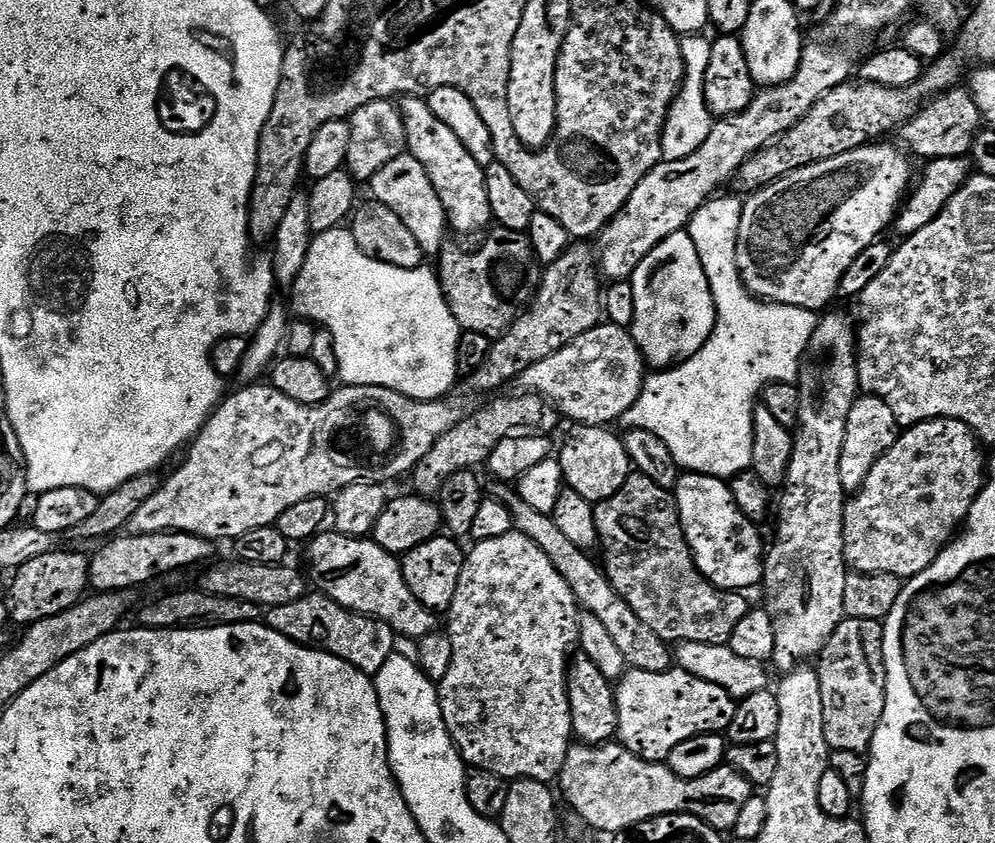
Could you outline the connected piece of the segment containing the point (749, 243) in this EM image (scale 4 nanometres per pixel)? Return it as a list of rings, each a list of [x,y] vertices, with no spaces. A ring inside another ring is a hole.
[[[888,142],[863,144],[861,148],[838,154],[838,158],[826,158],[802,170],[794,170],[744,200],[742,222],[738,226],[738,270],[740,280],[753,296],[777,306],[815,313],[827,309],[827,304],[837,299],[840,280],[846,270],[850,270],[850,262],[854,262],[866,246],[881,239],[887,228],[893,227],[914,180],[909,153],[899,152],[894,145],[884,143]]]

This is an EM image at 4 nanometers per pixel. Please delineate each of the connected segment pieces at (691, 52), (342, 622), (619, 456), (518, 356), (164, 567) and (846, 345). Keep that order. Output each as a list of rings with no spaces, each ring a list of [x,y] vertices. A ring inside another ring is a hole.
[[[688,34],[680,41],[680,53],[684,63],[684,83],[680,86],[680,92],[672,101],[668,117],[664,123],[662,134],[662,158],[666,161],[677,161],[689,157],[710,134],[714,123],[714,117],[708,110],[708,103],[704,97],[704,75],[706,66],[710,66],[710,50],[712,40],[704,34]]]
[[[306,594],[301,600],[267,609],[266,623],[295,644],[334,654],[370,677],[375,677],[376,672],[386,666],[386,658],[394,655],[394,638],[397,634],[386,621],[352,612],[323,594]]]
[[[581,424],[569,429],[564,445],[561,448],[559,445],[558,448],[565,485],[582,494],[582,498],[586,498],[593,506],[601,504],[602,501],[618,494],[618,490],[622,490],[626,478],[634,471],[632,460],[626,454],[623,439],[619,435],[615,436],[611,427]]]
[[[584,242],[573,243],[558,258],[558,262],[547,265],[540,277],[540,286],[531,304],[521,312],[520,317],[508,332],[495,337],[484,364],[466,376],[464,388],[468,392],[497,393],[503,384],[515,381],[534,362],[550,358],[562,350],[574,338],[586,334],[602,320],[602,276],[598,271],[598,256],[588,249]]]
[[[155,532],[141,536],[117,534],[101,543],[88,562],[88,583],[96,592],[136,590],[139,584],[148,584],[167,572],[192,568],[203,560],[211,561],[213,541],[185,532]]]
[[[829,311],[829,316],[821,315],[819,317],[814,334],[810,338],[810,342],[804,351],[804,359],[800,362],[800,375],[798,377],[798,387],[800,390],[800,423],[794,429],[794,439],[792,441],[792,458],[788,463],[788,474],[784,478],[782,491],[784,493],[778,496],[778,512],[780,508],[780,521],[776,524],[776,541],[771,541],[770,547],[767,549],[764,557],[764,579],[762,581],[762,589],[764,588],[764,596],[766,607],[770,618],[774,622],[774,654],[771,658],[771,663],[776,664],[777,673],[783,674],[791,672],[794,668],[799,668],[811,658],[819,657],[820,651],[826,646],[826,642],[834,634],[836,627],[840,625],[840,621],[845,619],[844,607],[842,606],[842,598],[846,595],[846,578],[850,575],[848,560],[844,556],[844,506],[846,503],[846,493],[842,486],[842,442],[846,442],[846,422],[850,410],[854,410],[854,402],[861,395],[862,389],[860,379],[858,378],[858,370],[856,369],[856,361],[858,359],[858,328],[852,320],[844,312]]]

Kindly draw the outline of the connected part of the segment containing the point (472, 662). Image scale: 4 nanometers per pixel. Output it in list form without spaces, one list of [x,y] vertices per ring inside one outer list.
[[[514,530],[510,534],[502,534],[502,538],[478,540],[471,546],[473,548],[467,549],[462,574],[458,578],[458,590],[454,590],[454,602],[448,607],[446,613],[446,619],[448,619],[446,635],[453,644],[453,657],[446,676],[437,687],[443,721],[446,722],[448,733],[455,742],[465,765],[489,770],[490,773],[498,774],[509,782],[530,779],[547,784],[553,783],[559,777],[566,754],[572,745],[573,719],[570,718],[570,702],[568,701],[568,661],[574,645],[580,639],[582,609],[577,604],[574,590],[570,590],[566,578],[562,578],[554,562],[550,562],[550,558],[546,558],[546,554],[530,538],[526,538],[526,534]]]

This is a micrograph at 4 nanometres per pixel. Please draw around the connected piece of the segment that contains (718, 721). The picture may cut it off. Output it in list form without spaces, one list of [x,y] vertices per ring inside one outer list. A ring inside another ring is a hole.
[[[676,666],[666,672],[628,668],[615,685],[618,726],[616,736],[638,758],[653,762],[667,761],[670,750],[686,738],[703,732],[727,733],[734,722],[737,701],[722,686],[706,682]]]

